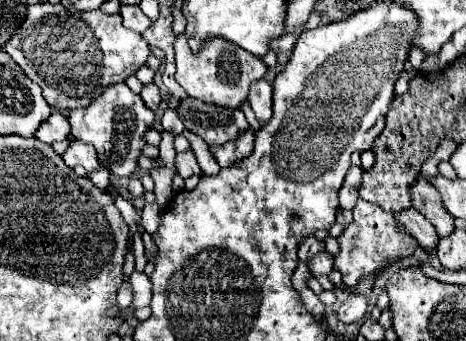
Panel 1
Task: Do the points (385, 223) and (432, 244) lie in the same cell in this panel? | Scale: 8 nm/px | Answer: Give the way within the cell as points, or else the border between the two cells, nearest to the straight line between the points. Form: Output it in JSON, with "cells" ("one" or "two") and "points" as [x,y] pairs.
{"cells":"two","points":[[394,213],[394,216],[400,228],[403,228],[403,230],[406,230],[409,234],[412,234],[417,239],[419,246]]}

